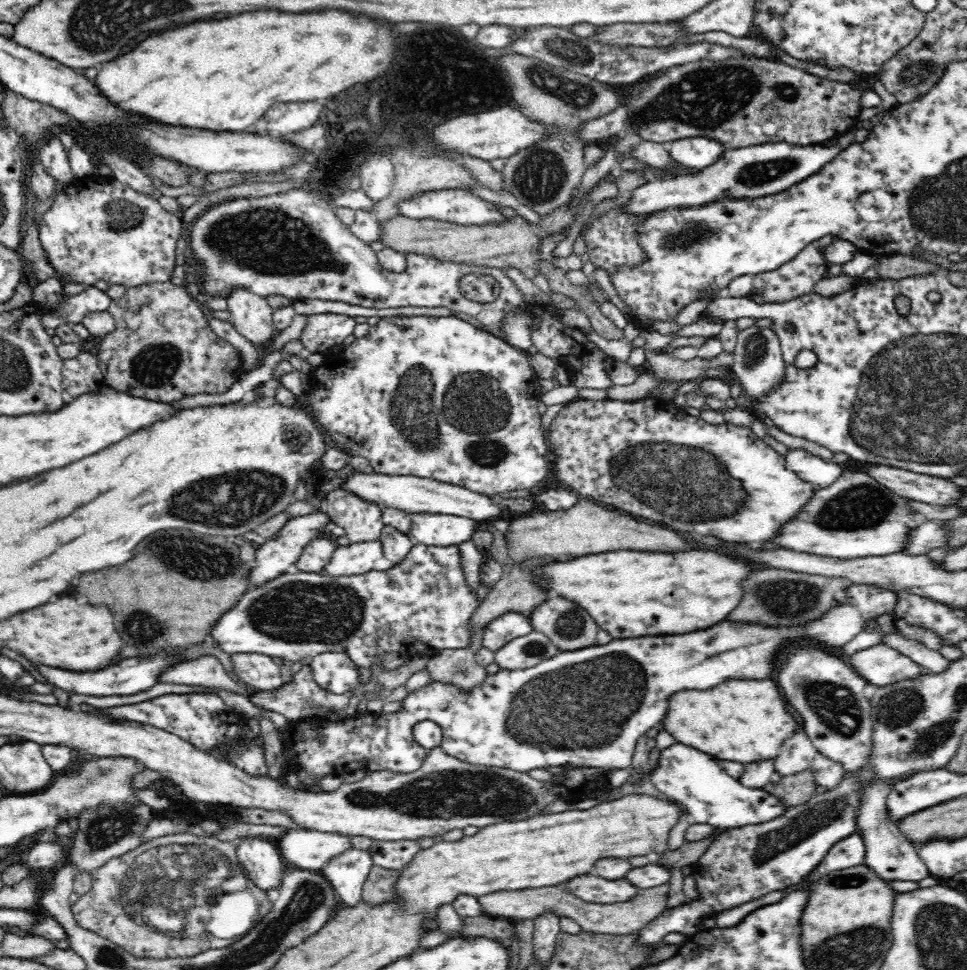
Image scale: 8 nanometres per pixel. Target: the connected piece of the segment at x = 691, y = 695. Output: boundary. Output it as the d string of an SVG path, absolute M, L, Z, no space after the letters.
M724 680L722 684L710 690L678 692L672 696L672 700L668 700L668 712L664 720L661 720L660 726L664 726L661 729L674 736L674 740L680 744L712 754L720 760L732 760L740 764L748 764L762 758L774 758L782 740L796 730L794 718L790 718L790 714L786 712L786 704L776 684L770 680Z

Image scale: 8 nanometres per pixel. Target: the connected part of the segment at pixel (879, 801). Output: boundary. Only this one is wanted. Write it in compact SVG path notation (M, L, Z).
M912 770L904 776L896 776L895 779L882 779L878 775L871 776L871 772L864 772L865 780L859 782L860 797L855 814L855 832L861 836L865 846L864 864L886 881L912 880L916 882L931 875L929 868L916 852L916 846L908 842L907 837L898 830L897 822L892 819L890 809L888 809L888 797L892 795L896 784L920 772L922 771Z

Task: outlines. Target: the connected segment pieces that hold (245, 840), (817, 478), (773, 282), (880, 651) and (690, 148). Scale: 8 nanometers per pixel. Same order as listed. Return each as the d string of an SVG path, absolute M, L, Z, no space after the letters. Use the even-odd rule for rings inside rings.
M246 835L236 841L237 859L254 885L276 893L281 884L282 855L270 842L259 836Z
M802 450L788 451L785 467L790 472L795 472L800 480L809 482L820 491L826 491L843 474L840 465L834 465Z
M812 242L796 258L792 258L778 270L755 274L753 290L748 297L758 304L790 302L794 298L813 293L814 286L827 276L827 268L828 262L824 254L818 249L817 243Z
M880 644L852 654L848 662L868 684L876 687L896 684L902 680L916 680L928 673L908 656Z
M684 138L672 141L668 156L688 171L700 171L718 160L725 149L709 138Z

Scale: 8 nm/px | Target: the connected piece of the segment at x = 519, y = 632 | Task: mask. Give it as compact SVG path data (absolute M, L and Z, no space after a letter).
M508 612L490 624L483 630L482 647L496 653L502 646L519 636L526 636L532 632L529 623L529 615Z

